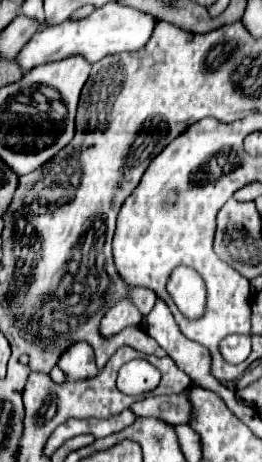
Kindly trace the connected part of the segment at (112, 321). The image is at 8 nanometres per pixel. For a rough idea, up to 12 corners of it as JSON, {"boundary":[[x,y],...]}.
{"boundary":[[121,301],[105,313],[101,333],[119,333],[127,325],[140,325],[142,315]]}

